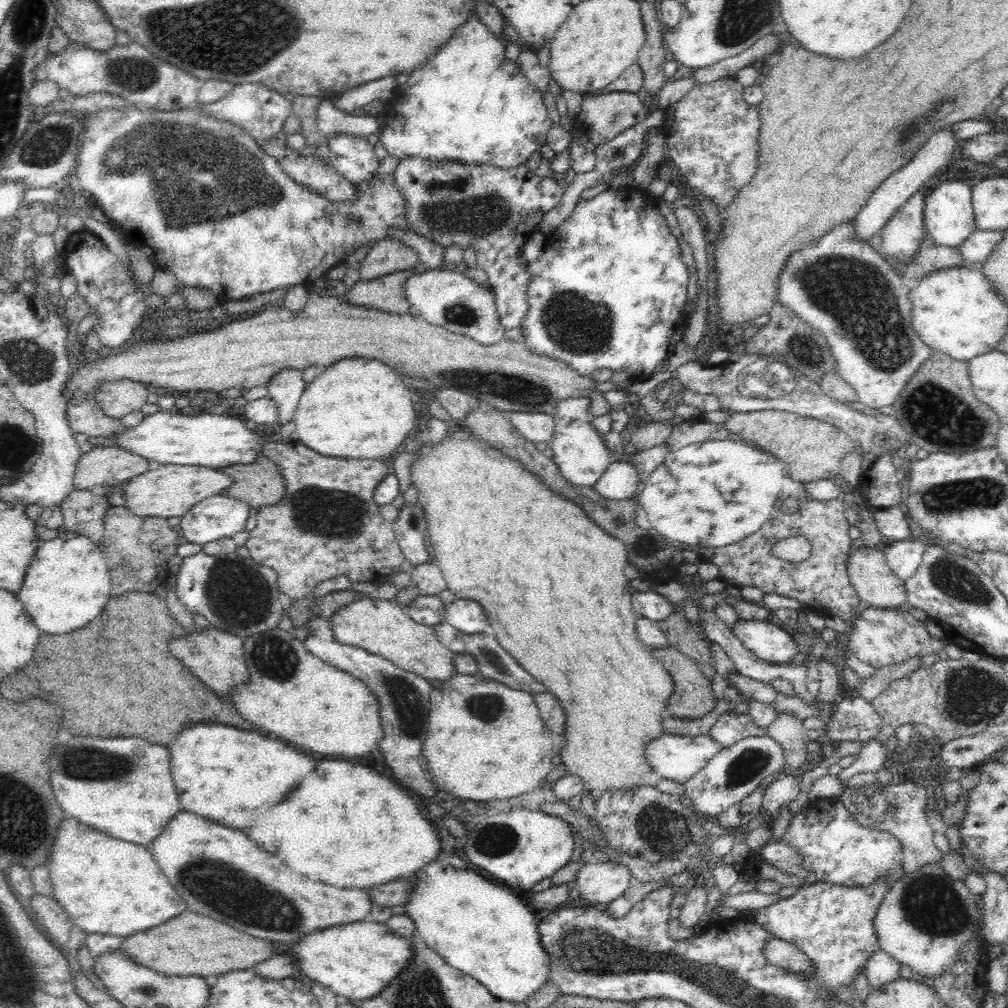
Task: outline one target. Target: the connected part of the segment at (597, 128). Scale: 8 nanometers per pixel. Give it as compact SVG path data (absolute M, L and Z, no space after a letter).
M611 92L598 95L598 98L585 97L579 111L573 113L575 123L586 138L596 146L605 145L616 138L624 129L641 123L647 114L643 103L639 100L638 93Z

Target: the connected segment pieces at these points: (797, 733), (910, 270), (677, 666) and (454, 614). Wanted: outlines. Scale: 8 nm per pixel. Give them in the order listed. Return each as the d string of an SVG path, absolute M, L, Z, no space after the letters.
M778 713L776 719L767 727L767 734L783 748L786 771L802 775L813 767L814 757L806 747L806 733L803 720L788 713Z
M930 236L924 238L924 242L908 262L899 262L894 257L885 256L876 242L872 242L872 249L886 259L888 265L900 275L904 286L907 286L908 290L916 288L918 280L922 280L924 276L928 276L935 270L965 266L956 247L938 246L932 242L932 237Z
M674 647L651 649L652 655L668 670L675 690L667 702L668 713L679 713L688 720L702 718L717 705L709 676L705 676L694 660Z
M455 599L445 605L445 621L468 635L492 632L482 606L468 599Z

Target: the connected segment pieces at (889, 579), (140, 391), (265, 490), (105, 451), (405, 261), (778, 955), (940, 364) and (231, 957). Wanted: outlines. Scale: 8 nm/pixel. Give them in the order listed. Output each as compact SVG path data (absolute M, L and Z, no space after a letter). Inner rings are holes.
M860 547L854 554L848 556L846 572L853 590L865 608L900 608L907 600L905 583L888 567L883 547Z
M112 381L104 383L95 392L95 401L103 413L113 419L121 419L130 412L140 410L146 404L146 398L151 391L142 383Z
M262 453L250 464L234 464L220 468L232 479L232 486L220 494L234 497L252 508L276 504L284 496L285 484L276 464Z
M96 446L80 455L73 478L74 489L90 491L94 486L118 486L154 466L128 451Z
M396 237L380 239L372 244L357 271L360 281L378 278L396 271L412 269L418 263L418 255Z
M772 936L766 938L766 942L762 946L762 955L768 964L779 966L784 970L802 974L810 972L808 957L796 945L779 938Z
M932 354L920 364L918 370L906 380L904 388L893 400L892 408L894 418L910 437L910 442L923 448L929 453L945 452L946 454L964 454L974 450L980 450L996 443L997 434L1001 422L999 416L990 406L976 398L970 387L968 377L968 364L966 361L954 360L947 354Z
M182 912L166 924L130 935L123 940L121 949L136 962L164 976L220 976L230 970L252 968L274 956L274 946L268 940L252 938L198 912Z

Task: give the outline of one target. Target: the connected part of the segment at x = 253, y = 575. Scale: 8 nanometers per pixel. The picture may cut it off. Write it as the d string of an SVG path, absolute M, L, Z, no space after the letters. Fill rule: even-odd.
M204 552L183 558L179 572L172 577L176 582L177 599L188 612L204 616L211 626L224 632L240 637L245 642L247 638L275 629L282 616L284 602L278 592L277 577L272 569L256 564L248 557L240 557L234 553L222 556L206 555Z

